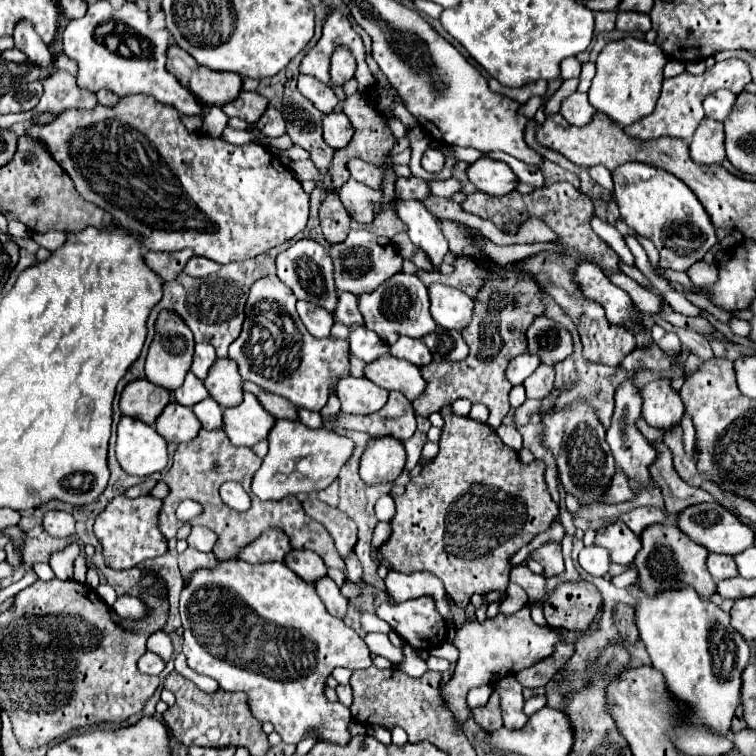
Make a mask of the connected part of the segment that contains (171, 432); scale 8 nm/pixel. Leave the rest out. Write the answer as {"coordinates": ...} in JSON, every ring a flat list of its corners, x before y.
{"coordinates":[[169,402,157,418,155,428,167,442,181,444,193,440,201,430,201,424,191,408,185,408,177,402]]}

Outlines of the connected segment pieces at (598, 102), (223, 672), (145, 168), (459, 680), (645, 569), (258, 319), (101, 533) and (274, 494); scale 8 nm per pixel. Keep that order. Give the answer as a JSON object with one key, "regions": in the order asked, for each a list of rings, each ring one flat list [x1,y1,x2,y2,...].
{"regions":[[[627,36,623,40,609,42,597,56,595,64,597,74,589,88,589,102,593,102,597,112,605,112,619,126,629,126,637,122,637,118,645,118,645,114,653,112,657,94,661,94,663,66,667,64,661,46]],[[225,560,221,562,221,566,217,568,201,568,193,574,193,580,191,582,185,582,185,588,181,592,181,620,183,620,183,654,187,656,187,662,193,670,201,672,201,674,207,674,211,678,215,678,219,682,219,688,221,690,227,690,227,692,245,692,247,694,247,702,249,702,249,708,253,712,253,716,263,724,263,722,271,722,275,726,275,732,281,736,283,742,287,744,299,744,301,740,305,740,309,736,311,730,317,730,317,742,329,742,329,744,337,744,337,746,347,746,349,740,351,740,351,734,349,734,349,722,353,720,351,718,351,710,343,704,331,704,327,698,325,698,325,680,331,676,331,672,339,666,343,668,349,668,349,670,365,670,369,668,373,662,371,662,371,652,367,648,367,644,363,642,363,638,353,630,349,628,343,620,339,618,333,618,327,610,325,610,325,604,321,602,321,598,317,598,317,592,313,590,311,584,307,584,303,578,299,578,297,574,293,574,285,564,281,562,269,562,269,564,249,564,249,562,243,562,243,560]],[[137,94,137,96,125,96,119,100,117,106,113,108,107,108,107,106,97,106,93,110,65,110,61,112,51,124,45,124,45,126,31,126,27,130,29,136,33,138,39,138,41,142,47,144,51,156,59,162,59,166,71,176,71,180,75,182,75,188,77,192,101,206,103,210,107,210,115,222,125,228,127,232,135,234,141,238,141,244,147,248,147,250,163,250,163,252,175,252,175,250,183,250,183,248,191,248,197,256,203,256,203,258,209,258,217,264,229,264,229,262,239,262,239,260,247,260,247,258,253,258,261,252,267,252,291,238,295,238,307,224,307,218,309,218,309,194,303,190,301,182,291,174,289,168,285,168,283,164,277,162,277,158,267,152,263,146,259,144,243,144,243,146,235,146,235,144,229,144,227,140,223,138,211,138,211,136,205,136,205,134,195,134,195,132,189,132,183,124,181,124,181,118,179,118,179,112,169,108,169,106,163,106,159,104,157,100,153,100,151,96,145,96,145,94]],[[521,608,513,616,497,614,493,620,485,622,467,622,455,636,453,644,459,648,459,660,453,678,443,686,443,700,447,702,449,710,455,714,455,720,463,722,469,716,465,696,469,688,495,682,497,678,507,676,509,672,515,674,521,668,527,668,547,656,553,654,553,646,559,642,559,636,547,628,537,626,531,616,529,608]],[[653,524,647,526,641,534,641,550,637,552,633,564,639,570,639,582,641,588,647,594,653,594,657,590,673,590,673,588,683,588,683,586,693,586,703,598,711,598,713,592,717,590,715,580,707,572,705,558,707,558,707,548,693,544,691,538,681,532,675,524]],[[265,276,257,282,253,282,249,290,249,298,245,304,245,322,239,338,229,346,229,358,237,362,239,374,243,380,251,380,257,386,275,392,279,396,285,396,299,408,307,410,321,410,329,396,335,392,337,382,349,374,349,342,339,340,333,336,327,336,323,340,313,338,307,330,305,324,301,322,297,310,295,310,297,298,293,298,293,292,277,278,277,276]],[[115,496,107,508,95,520,95,536,103,546,105,564,113,570,127,570,137,566,147,558,157,558,167,552,167,540,159,530,157,514,161,512,161,500,155,496,141,496,141,498,127,498]],[[277,420,269,432,269,452,253,476,253,494,261,500,277,500,289,494,325,490,353,456,355,442,327,428,307,428,297,420]]]}

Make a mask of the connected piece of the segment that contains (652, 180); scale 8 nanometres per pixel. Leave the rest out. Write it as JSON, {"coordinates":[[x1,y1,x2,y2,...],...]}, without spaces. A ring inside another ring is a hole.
{"coordinates":[[627,162,613,170,615,200,623,222,633,228,639,236,649,238,659,250,659,264,671,270,687,270,691,264,699,262,705,252,717,242,715,228,703,210,697,196,673,174,653,168,641,162],[677,236,677,244,671,248,669,240]]}

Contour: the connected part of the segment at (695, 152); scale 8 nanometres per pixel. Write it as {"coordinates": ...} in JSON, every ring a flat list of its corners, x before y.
{"coordinates":[[703,118,691,138,689,150,693,162,697,164,721,164,725,160,723,124,711,118]]}

